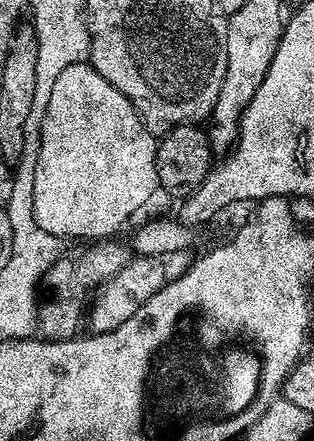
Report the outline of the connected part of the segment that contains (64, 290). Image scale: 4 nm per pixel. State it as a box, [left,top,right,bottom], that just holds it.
[39,241,131,341]

